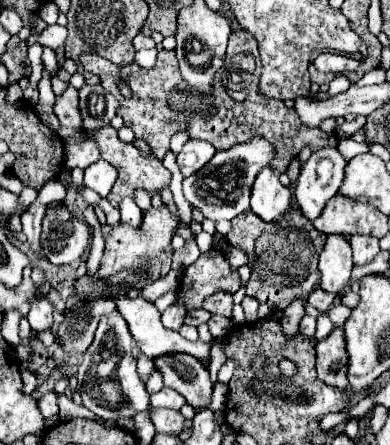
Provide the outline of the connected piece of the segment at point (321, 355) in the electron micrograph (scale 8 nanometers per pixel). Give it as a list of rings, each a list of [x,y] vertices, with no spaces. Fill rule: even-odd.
[[[333,328],[333,332],[325,340],[317,342],[315,352],[317,352],[315,368],[317,368],[319,380],[323,380],[329,386],[345,390],[349,386],[347,376],[345,376],[349,356],[347,356],[347,350],[345,350],[343,330]]]

